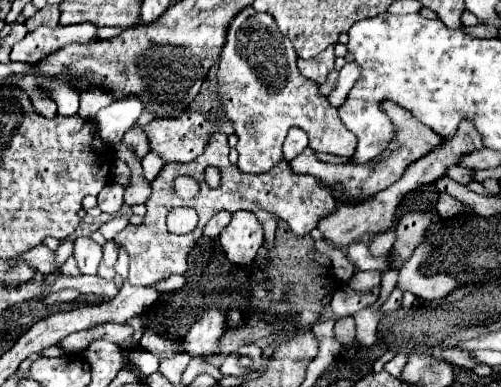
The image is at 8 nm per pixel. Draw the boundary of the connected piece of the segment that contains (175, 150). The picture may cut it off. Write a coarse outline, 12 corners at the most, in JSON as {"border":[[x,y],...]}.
{"border":[[201,111],[153,119],[149,149],[165,163],[191,163],[217,129]]}

